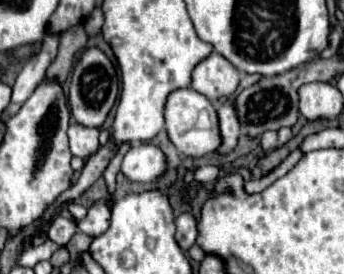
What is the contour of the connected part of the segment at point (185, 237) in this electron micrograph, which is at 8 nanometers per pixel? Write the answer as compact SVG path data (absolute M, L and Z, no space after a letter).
M183 212L175 218L175 224L177 224L175 240L177 240L179 248L189 250L195 244L195 238L197 238L197 220L193 218L191 212Z

